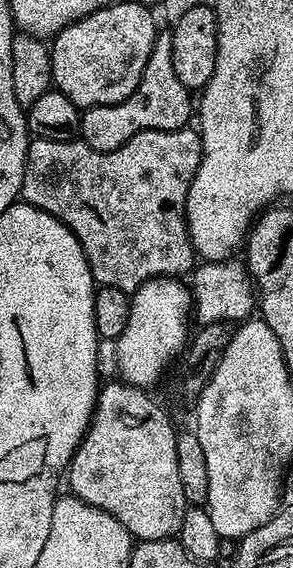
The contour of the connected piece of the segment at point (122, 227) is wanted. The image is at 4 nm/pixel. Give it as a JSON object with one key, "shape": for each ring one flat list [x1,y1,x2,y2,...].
{"shape":[[183,127,172,131,152,131,151,129,140,131,136,135,132,135,132,139,128,139,123,145,116,147,116,151,108,151,107,153,88,147,80,139,49,141,43,137,34,137,28,147,28,155,24,163,24,183,22,184,20,197,25,204,35,205,40,211,48,211,48,215,60,219,60,223,67,225,78,236,78,242,86,256,90,273,94,276,95,286,119,288,120,291,130,295,133,294,135,289,140,288,144,282,150,281,153,277,182,275,178,273,184,272,183,274,185,274,195,264,194,246,190,244,190,236,186,230,186,199,188,187,192,183,201,162,202,135,194,127]]}

